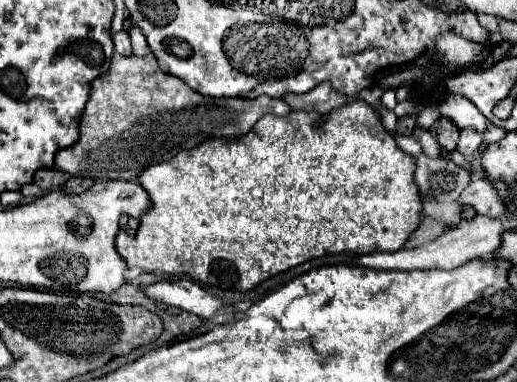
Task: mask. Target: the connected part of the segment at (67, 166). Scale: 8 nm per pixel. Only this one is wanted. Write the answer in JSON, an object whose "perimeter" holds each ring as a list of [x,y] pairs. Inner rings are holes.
{"perimeter":[[[152,52],[146,54],[146,56],[142,56],[142,58],[138,58],[138,56],[128,56],[128,58],[124,58],[124,56],[120,56],[120,54],[114,54],[114,56],[112,56],[112,62],[110,62],[110,70],[108,70],[104,76],[98,76],[98,78],[92,82],[90,100],[86,102],[86,114],[82,114],[82,118],[80,118],[80,140],[78,140],[76,144],[72,144],[72,146],[60,150],[60,152],[56,154],[54,166],[56,166],[58,170],[70,174],[70,176],[88,176],[88,178],[94,178],[94,180],[134,180],[136,174],[140,174],[140,172],[144,170],[144,166],[164,162],[164,160],[168,160],[170,156],[174,156],[178,150],[194,148],[196,144],[200,144],[200,142],[204,142],[204,140],[208,140],[208,138],[212,138],[212,136],[216,136],[216,138],[218,138],[218,136],[232,136],[232,138],[234,138],[234,136],[240,136],[240,134],[244,134],[244,132],[250,132],[252,126],[258,122],[258,118],[264,116],[264,114],[268,114],[268,112],[278,114],[278,116],[286,116],[286,114],[288,114],[288,106],[286,106],[280,98],[270,98],[270,96],[258,96],[258,98],[254,98],[254,100],[248,100],[248,98],[206,98],[206,96],[194,92],[190,86],[186,86],[180,78],[162,72]]]}

